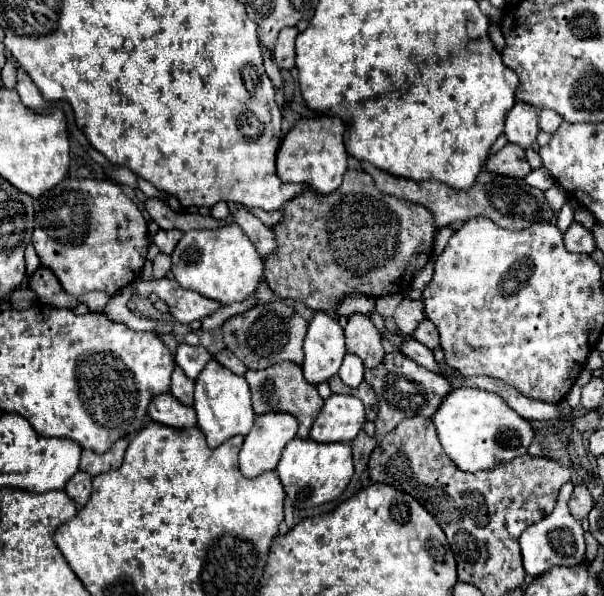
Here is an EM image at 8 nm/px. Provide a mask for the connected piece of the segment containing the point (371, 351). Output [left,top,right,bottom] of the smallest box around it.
[344,314,384,368]

